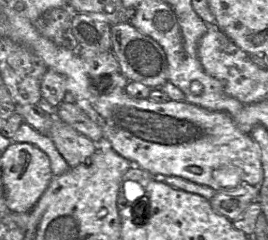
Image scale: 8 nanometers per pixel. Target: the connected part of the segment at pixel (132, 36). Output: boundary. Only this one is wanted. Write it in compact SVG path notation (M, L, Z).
M118 23L111 27L112 51L120 64L120 70L130 81L139 81L150 88L161 87L168 80L167 57L162 46L152 37L143 34L130 23Z

